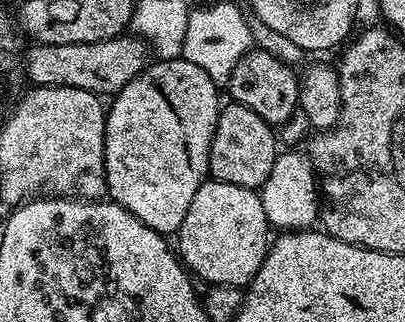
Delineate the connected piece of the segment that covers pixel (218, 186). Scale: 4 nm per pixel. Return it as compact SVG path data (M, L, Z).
M207 178L200 190L196 190L192 202L188 202L188 214L184 214L184 222L180 222L176 239L176 251L183 265L199 281L207 280L205 283L210 286L219 284L245 289L254 281L254 276L264 262L266 250L272 243L272 229L264 214L261 195L255 189Z

